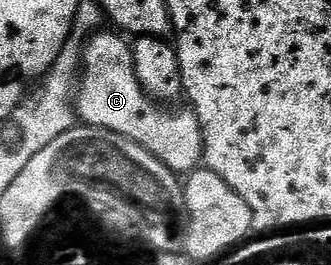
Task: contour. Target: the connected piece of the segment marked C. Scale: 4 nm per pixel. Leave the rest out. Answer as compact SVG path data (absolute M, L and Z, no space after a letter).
M101 30L91 36L83 48L82 74L74 99L79 118L89 127L113 131L142 145L146 153L158 157L158 161L172 171L191 173L197 170L204 157L204 138L196 112L191 109L171 111L168 108L171 106L161 105L148 95L134 69L132 43L123 34L112 31Z

